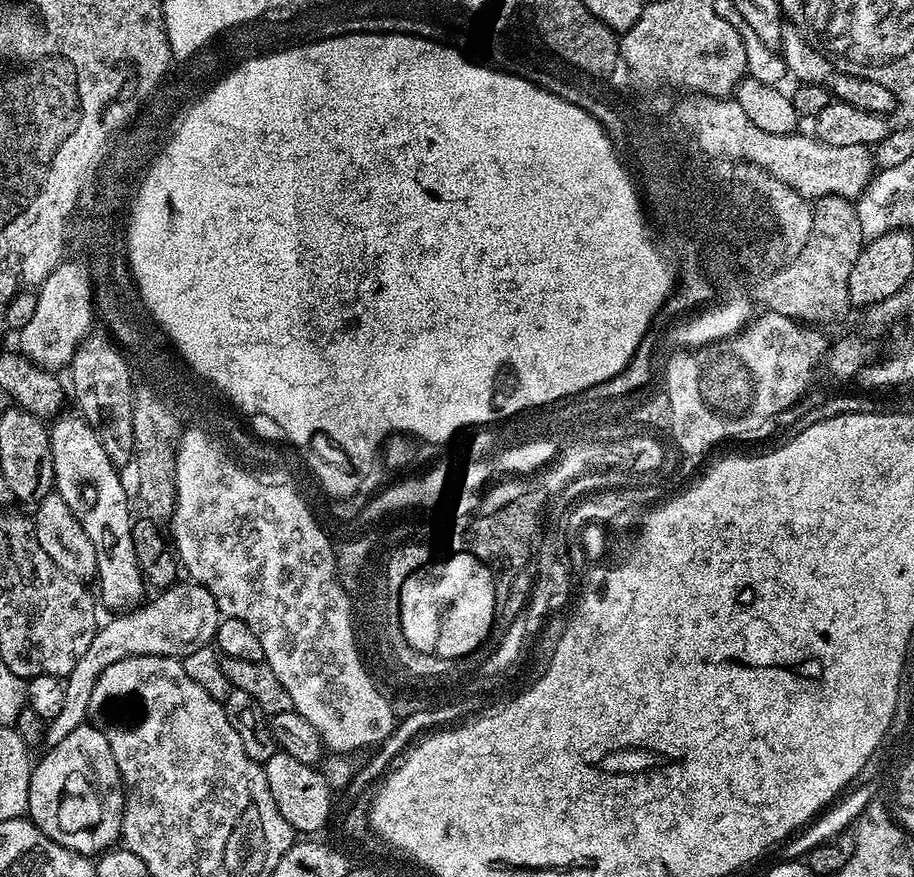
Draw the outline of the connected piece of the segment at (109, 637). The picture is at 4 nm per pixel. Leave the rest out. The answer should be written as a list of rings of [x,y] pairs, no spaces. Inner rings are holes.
[[[177,582],[156,594],[152,601],[149,599],[141,603],[139,608],[113,615],[109,624],[101,623],[97,627],[86,654],[78,658],[78,666],[74,666],[72,673],[64,680],[66,695],[62,701],[62,711],[58,718],[47,721],[45,745],[51,746],[62,742],[62,738],[66,738],[70,730],[74,730],[89,719],[90,694],[96,685],[96,679],[106,670],[106,666],[128,656],[183,658],[186,654],[194,654],[194,650],[215,641],[216,630],[222,619],[220,607],[214,602],[210,590],[195,582],[187,583]]]

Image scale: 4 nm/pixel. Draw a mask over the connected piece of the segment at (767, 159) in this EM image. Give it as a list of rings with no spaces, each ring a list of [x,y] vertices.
[[[729,99],[726,104],[731,110],[729,128],[733,135],[733,142],[727,147],[726,154],[732,161],[755,164],[766,169],[776,179],[782,180],[809,200],[823,196],[854,200],[869,184],[872,172],[875,173],[876,170],[873,151],[869,145],[832,146],[813,135],[800,134],[801,132],[772,134],[756,126],[741,103],[734,100]]]

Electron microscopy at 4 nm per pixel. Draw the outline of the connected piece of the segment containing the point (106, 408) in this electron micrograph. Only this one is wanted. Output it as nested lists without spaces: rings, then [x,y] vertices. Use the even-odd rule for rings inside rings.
[[[89,335],[88,339],[83,340],[74,354],[70,365],[70,392],[76,395],[79,415],[98,434],[102,450],[106,450],[110,462],[117,466],[131,465],[134,460],[134,383],[132,372],[128,369],[130,360],[107,335],[96,335]]]

